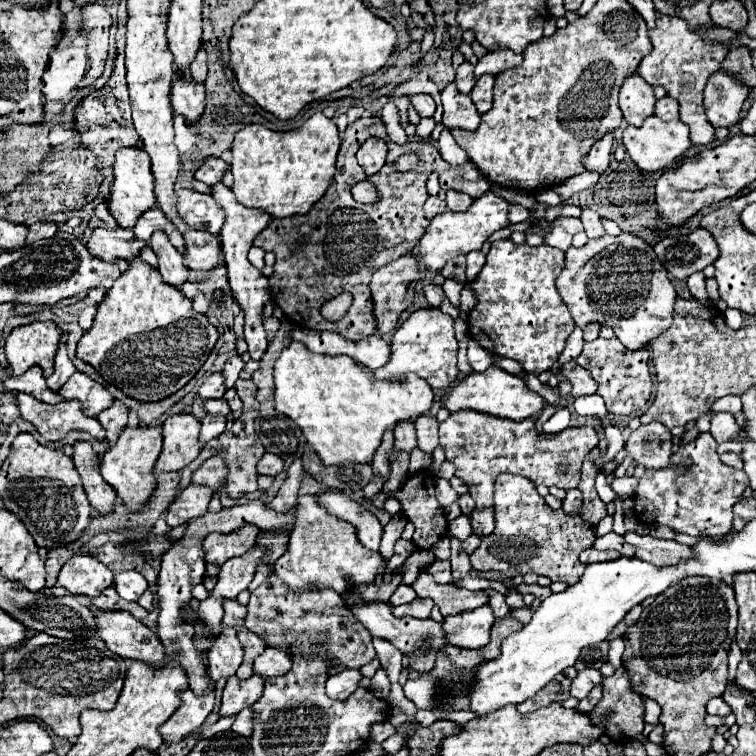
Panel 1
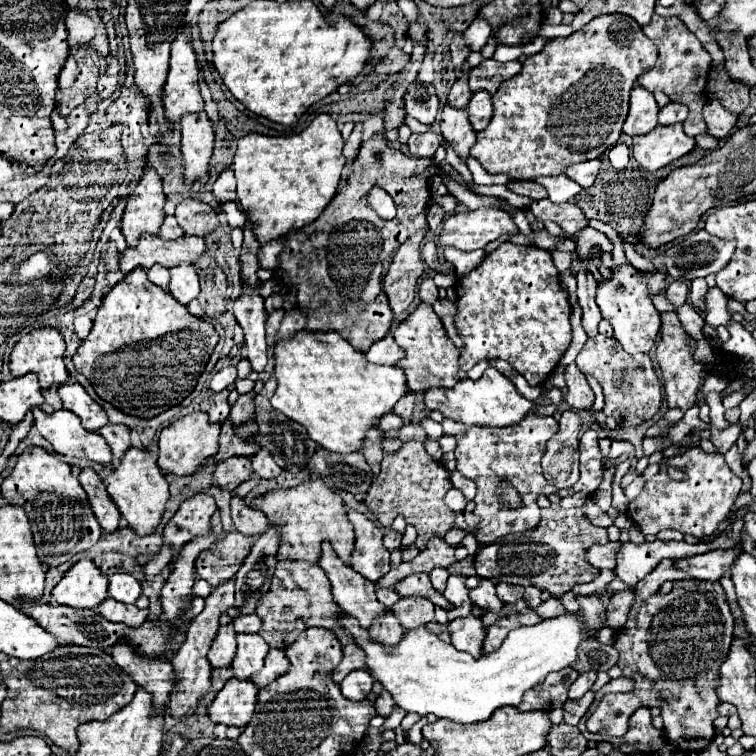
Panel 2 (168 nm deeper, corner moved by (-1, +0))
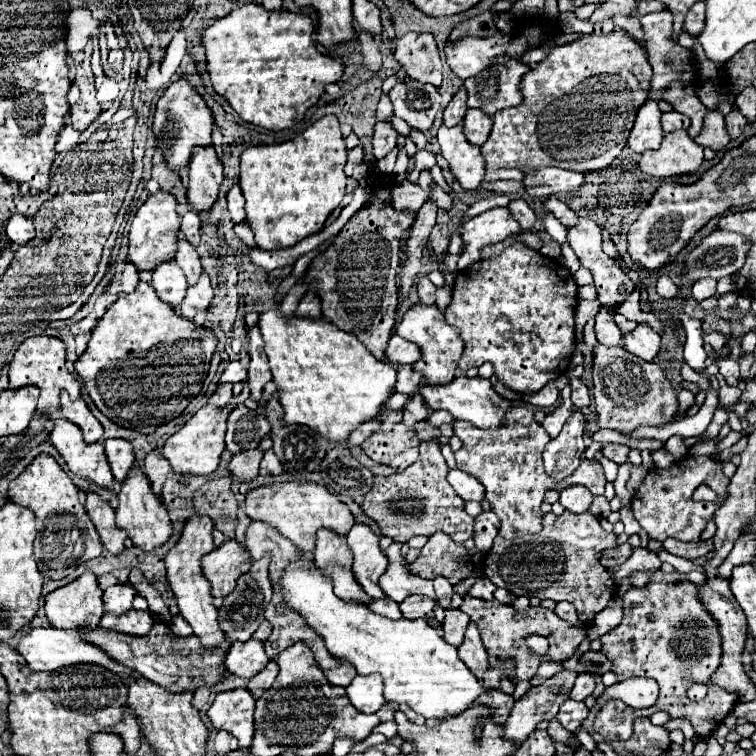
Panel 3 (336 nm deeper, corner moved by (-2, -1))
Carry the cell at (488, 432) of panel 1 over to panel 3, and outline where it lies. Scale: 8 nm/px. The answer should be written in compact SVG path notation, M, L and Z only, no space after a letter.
M526 405L508 409L500 429L491 431L478 429L466 421L454 421L454 433L462 439L462 449L456 451L456 467L464 473L474 475L486 487L486 499L492 511L500 517L498 535L504 539L516 539L526 533L542 531L540 503L548 489L566 489L572 485L584 485L592 495L604 495L604 471L600 463L583 460L578 469L564 481L552 481L542 465L542 451L548 443L548 433L534 420L533 411Z

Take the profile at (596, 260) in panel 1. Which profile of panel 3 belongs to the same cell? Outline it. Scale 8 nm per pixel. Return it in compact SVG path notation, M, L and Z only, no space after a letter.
M640 323L632 333L624 335L624 349L644 361L654 361L660 351L660 335L650 325Z

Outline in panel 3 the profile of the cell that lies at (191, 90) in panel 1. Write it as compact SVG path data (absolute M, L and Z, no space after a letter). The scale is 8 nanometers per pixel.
M214 147L196 149L188 171L188 201L192 209L198 213L210 211L218 199L222 181L222 163L218 161Z

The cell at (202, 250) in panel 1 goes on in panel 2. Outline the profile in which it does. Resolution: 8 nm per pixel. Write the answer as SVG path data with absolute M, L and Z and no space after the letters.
M141 236L135 248L127 248L119 256L119 266L123 274L129 274L133 268L141 266L143 270L153 264L161 264L165 268L173 268L179 264L195 264L203 254L203 238L199 236L181 236L177 240L161 240L157 236Z

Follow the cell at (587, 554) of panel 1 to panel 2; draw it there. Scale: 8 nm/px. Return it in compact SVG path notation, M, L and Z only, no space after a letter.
M607 542L607 544L593 544L587 550L587 562L599 570L615 568L615 554L621 548L621 542Z

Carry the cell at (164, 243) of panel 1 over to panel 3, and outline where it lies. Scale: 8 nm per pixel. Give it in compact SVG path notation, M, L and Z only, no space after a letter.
M202 273L200 281L194 287L188 287L188 293L180 307L180 313L192 321L198 311L206 311L210 307L212 299L214 299L214 289L210 285L210 277L206 273Z

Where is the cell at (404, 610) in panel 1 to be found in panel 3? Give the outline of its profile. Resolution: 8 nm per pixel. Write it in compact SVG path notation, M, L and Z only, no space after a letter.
M410 595L400 603L400 611L406 619L430 619L434 617L434 605L436 601L422 595Z

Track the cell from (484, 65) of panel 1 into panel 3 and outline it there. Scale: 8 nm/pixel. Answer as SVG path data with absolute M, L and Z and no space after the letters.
M510 59L508 63L496 63L482 73L464 81L468 91L468 107L482 109L488 117L494 117L500 109L520 105L520 81L530 67L522 61Z

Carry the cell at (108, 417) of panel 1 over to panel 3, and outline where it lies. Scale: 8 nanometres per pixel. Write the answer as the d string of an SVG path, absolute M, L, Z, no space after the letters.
M106 439L104 447L106 447L108 463L110 463L112 473L114 473L114 481L122 483L126 479L128 471L134 467L132 445L124 439Z

